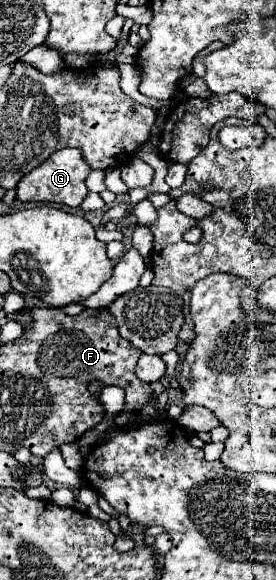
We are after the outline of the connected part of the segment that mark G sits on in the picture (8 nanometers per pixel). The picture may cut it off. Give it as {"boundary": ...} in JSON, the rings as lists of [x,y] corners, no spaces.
{"boundary":[[[60,149],[52,153],[40,167],[32,169],[20,183],[18,183],[18,193],[16,199],[20,201],[54,201],[54,203],[64,203],[68,207],[80,207],[88,189],[84,185],[84,179],[92,167],[88,161],[82,157],[82,149]]]}

